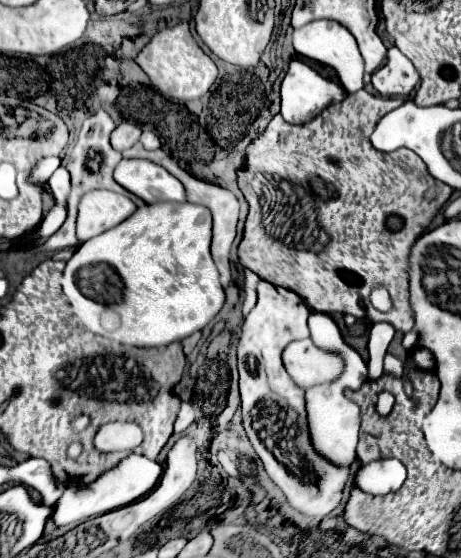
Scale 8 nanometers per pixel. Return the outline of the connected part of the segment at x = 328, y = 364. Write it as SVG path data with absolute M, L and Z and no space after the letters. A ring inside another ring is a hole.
M311 340L289 342L281 358L285 370L301 388L329 382L343 370L343 360L339 356L317 350Z

